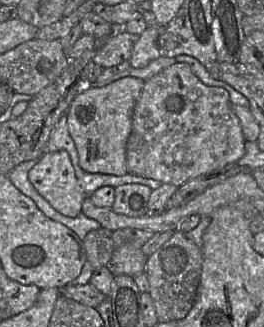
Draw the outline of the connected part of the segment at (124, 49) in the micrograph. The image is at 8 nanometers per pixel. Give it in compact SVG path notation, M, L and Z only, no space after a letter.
M125 29L117 30L106 40L101 41L92 62L107 68L129 61L139 36L127 32Z

